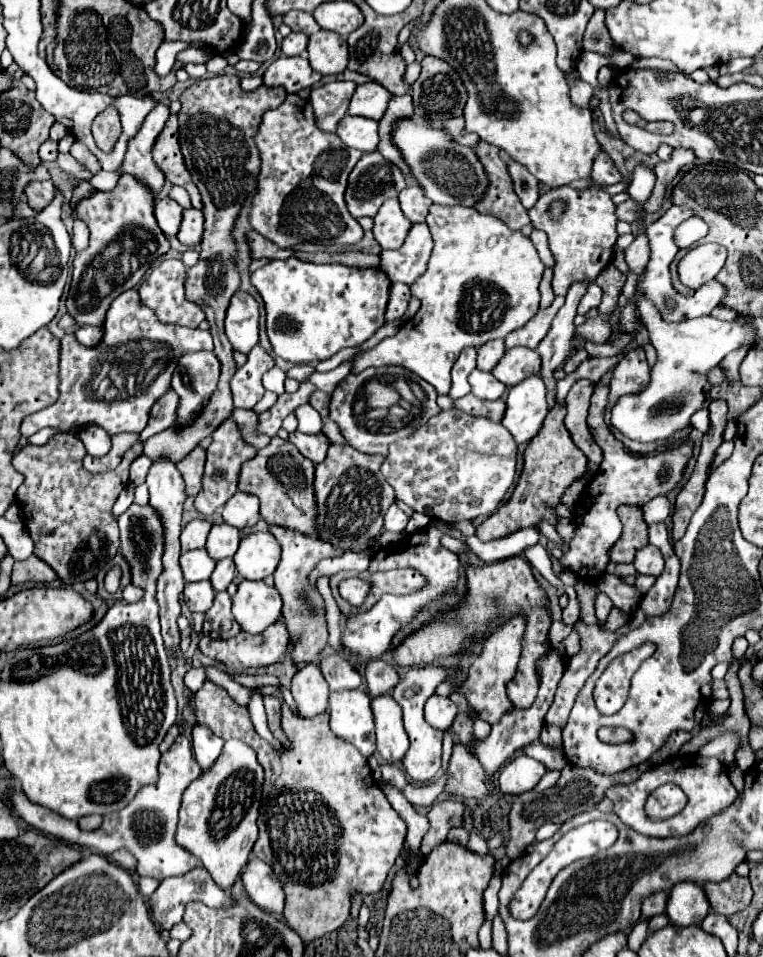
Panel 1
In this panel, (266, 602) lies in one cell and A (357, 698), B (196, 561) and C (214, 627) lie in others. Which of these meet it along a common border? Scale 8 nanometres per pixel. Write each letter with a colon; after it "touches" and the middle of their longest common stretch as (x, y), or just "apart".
A: apart
B: apart
C: touches (233, 614)

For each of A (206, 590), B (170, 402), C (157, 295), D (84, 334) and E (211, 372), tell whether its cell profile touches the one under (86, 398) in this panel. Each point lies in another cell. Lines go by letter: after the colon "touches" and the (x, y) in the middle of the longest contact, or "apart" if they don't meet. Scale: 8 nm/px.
A: apart
B: touches (151, 409)
C: touches (157, 316)
D: touches (84, 344)
E: touches (181, 356)

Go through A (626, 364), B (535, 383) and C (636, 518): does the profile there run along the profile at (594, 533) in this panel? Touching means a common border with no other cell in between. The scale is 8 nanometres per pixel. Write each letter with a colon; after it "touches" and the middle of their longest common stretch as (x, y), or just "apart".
A: touches (607, 396)
B: apart
C: touches (621, 523)

